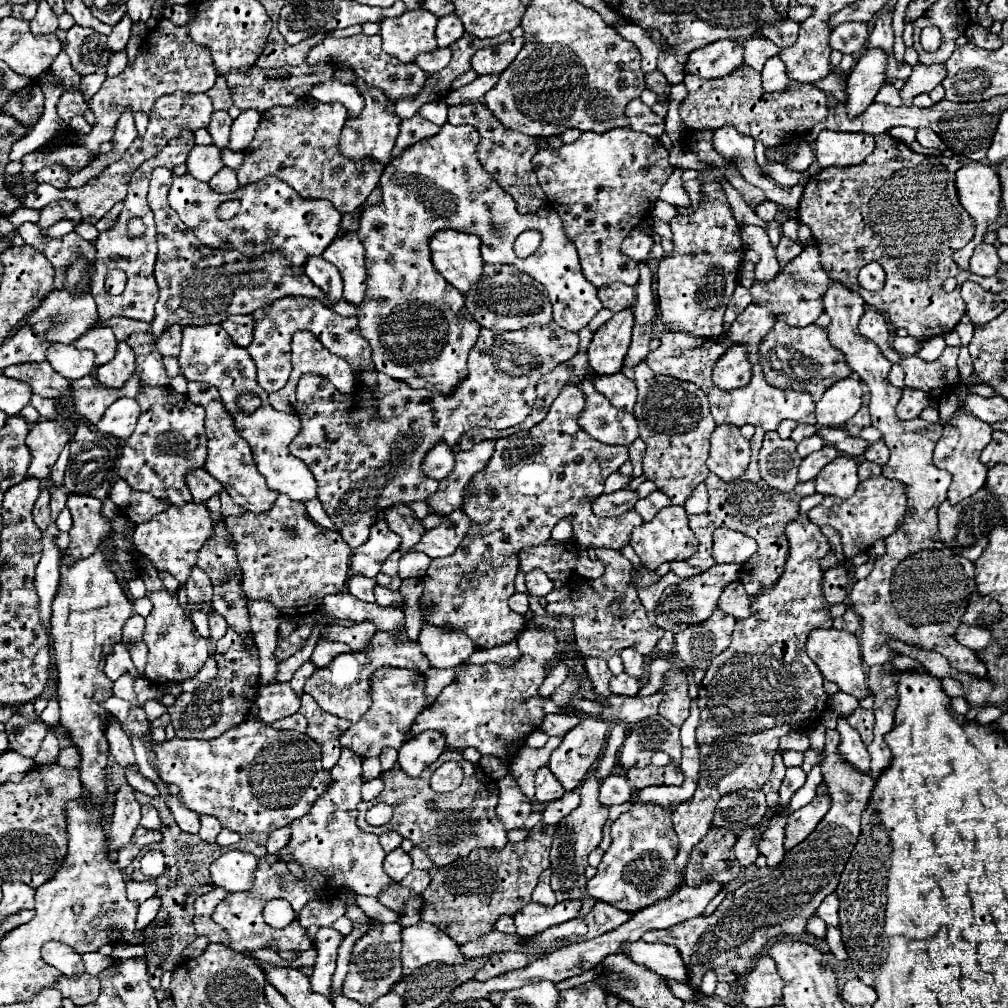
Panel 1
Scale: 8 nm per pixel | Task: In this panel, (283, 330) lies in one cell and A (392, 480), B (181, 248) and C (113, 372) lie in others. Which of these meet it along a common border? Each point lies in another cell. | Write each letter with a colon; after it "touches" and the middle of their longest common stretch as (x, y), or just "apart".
A: touches (373, 388)
B: touches (306, 297)
C: apart

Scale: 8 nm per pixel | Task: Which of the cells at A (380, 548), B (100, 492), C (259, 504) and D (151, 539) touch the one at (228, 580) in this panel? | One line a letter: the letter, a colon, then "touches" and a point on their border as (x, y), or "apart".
A: apart
B: apart
C: apart
D: touches (205, 542)

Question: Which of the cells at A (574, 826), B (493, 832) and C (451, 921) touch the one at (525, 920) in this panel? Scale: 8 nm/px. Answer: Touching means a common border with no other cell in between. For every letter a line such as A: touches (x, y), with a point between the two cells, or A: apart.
A: touches (573, 899)
B: apart
C: touches (522, 907)

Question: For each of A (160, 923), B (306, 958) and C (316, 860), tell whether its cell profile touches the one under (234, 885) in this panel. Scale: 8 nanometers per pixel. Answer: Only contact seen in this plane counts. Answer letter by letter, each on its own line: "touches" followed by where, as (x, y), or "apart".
A: touches (211, 863)
B: apart
C: touches (252, 881)

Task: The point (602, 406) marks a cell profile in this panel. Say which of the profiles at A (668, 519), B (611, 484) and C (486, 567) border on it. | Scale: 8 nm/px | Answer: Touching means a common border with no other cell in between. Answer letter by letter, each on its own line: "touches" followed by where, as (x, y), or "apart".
A: apart
B: apart
C: touches (587, 431)

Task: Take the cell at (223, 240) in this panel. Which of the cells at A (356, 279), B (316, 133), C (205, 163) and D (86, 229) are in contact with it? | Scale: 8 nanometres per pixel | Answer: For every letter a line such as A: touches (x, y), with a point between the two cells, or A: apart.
A: touches (331, 242)
B: touches (295, 191)
C: touches (195, 178)
D: apart

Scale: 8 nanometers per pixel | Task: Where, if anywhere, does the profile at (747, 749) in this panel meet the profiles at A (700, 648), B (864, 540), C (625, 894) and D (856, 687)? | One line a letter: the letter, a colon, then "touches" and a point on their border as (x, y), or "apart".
A: touches (725, 648)
B: touches (812, 521)
C: touches (678, 844)
D: touches (809, 655)

